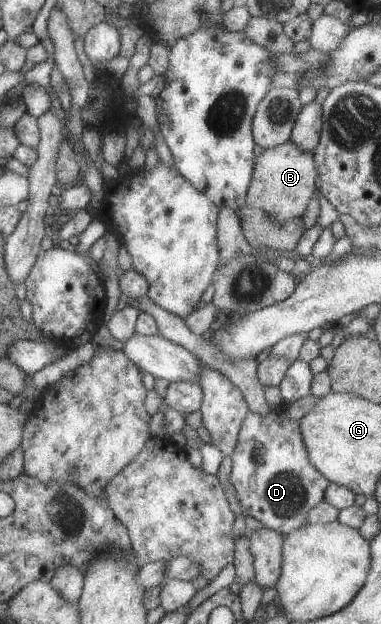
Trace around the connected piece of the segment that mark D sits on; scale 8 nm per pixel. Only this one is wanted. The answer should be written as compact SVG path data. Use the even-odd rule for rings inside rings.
M284 404L271 407L271 411L263 416L251 411L245 415L230 459L232 462L230 483L236 491L242 514L259 520L264 527L282 536L306 524L304 520L307 511L324 499L326 486L330 483L310 463L300 433L300 422L287 418Z

